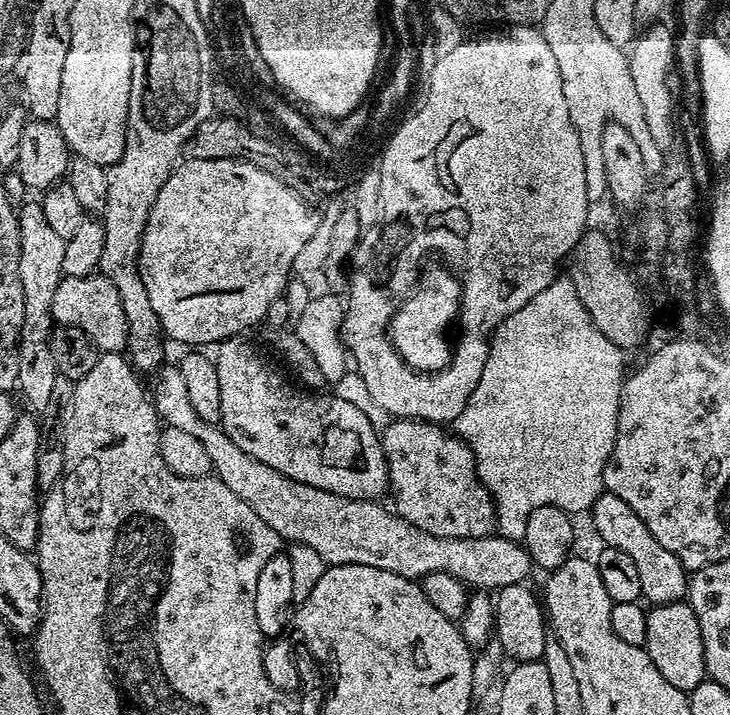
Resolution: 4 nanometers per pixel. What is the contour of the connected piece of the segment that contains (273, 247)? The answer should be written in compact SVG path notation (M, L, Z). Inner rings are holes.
M185 159L177 163L172 173L166 178L162 190L158 190L158 198L154 198L154 206L150 210L150 218L146 222L146 230L140 247L140 277L142 286L146 286L146 294L150 298L150 306L154 306L154 314L158 314L161 333L184 346L204 346L200 344L219 345L220 341L231 336L240 336L247 328L252 328L272 308L272 303L281 299L290 279L288 271L296 259L301 259L302 246L309 241L318 225L318 219L312 213L313 205L304 200L299 192L274 174L244 159L231 160L194 160Z

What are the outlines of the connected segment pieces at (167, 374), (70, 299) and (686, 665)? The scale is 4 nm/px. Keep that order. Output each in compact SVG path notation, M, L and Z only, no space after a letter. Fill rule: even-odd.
M165 363L159 369L156 378L156 389L151 389L150 396L156 405L157 417L167 427L186 430L186 434L198 438L210 457L213 473L229 486L238 498L242 498L283 541L310 546L327 565L374 566L378 570L390 570L390 574L398 574L402 578L414 581L419 581L426 574L445 572L454 574L454 578L476 590L499 590L506 586L523 584L529 579L527 576L534 572L532 553L519 540L511 540L499 534L474 538L442 538L426 534L426 530L418 530L418 526L406 522L406 518L402 518L391 507L383 508L383 503L344 498L332 491L319 490L316 486L309 486L282 474L281 471L247 454L219 424L212 424L201 418L198 410L194 410L194 405L190 402L186 382L175 363Z
M93 274L82 278L64 276L58 290L55 291L52 318L57 325L73 324L81 328L96 343L100 352L123 353L127 349L128 323L126 322L126 310L122 310L122 298L118 298L118 289L115 288L114 282L110 282L110 278L106 278L103 274Z
M686 602L655 605L646 618L646 642L642 646L670 686L678 686L687 694L706 679L702 626L698 626L698 618Z

